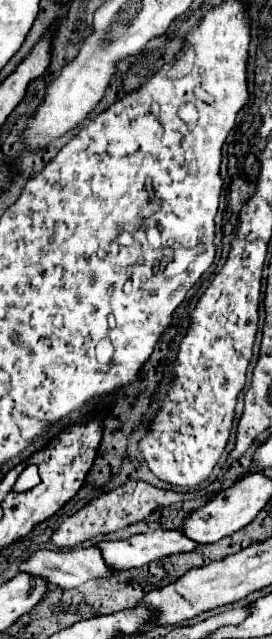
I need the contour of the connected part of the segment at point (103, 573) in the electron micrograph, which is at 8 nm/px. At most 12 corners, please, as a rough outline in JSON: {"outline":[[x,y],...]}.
{"outline":[[97,547],[39,549],[19,571],[51,587],[113,573]]}

